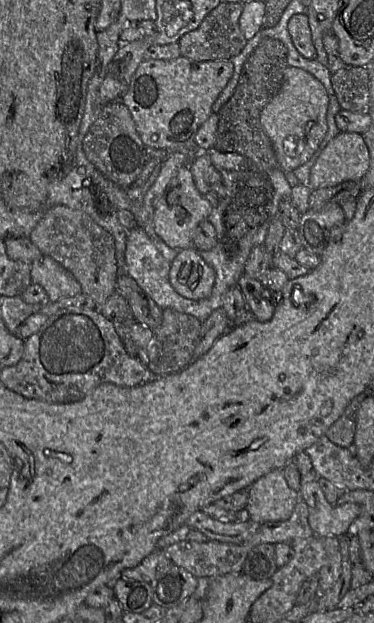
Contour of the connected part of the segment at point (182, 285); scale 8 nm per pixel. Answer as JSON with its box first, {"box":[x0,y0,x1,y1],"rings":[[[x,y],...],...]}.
{"box":[169,248,215,300],"rings":[[[193,248],[182,249],[171,262],[169,281],[181,296],[191,300],[208,298],[215,282],[214,269]]]}

